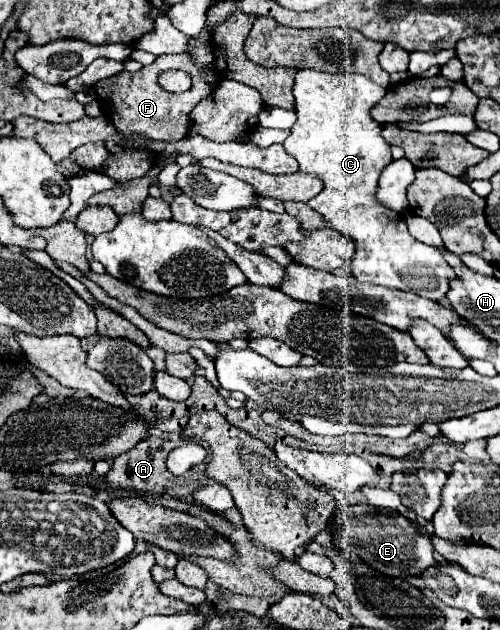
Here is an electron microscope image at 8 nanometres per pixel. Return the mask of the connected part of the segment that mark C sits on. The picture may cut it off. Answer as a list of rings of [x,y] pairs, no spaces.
[[[298,70],[296,84],[294,84],[294,100],[296,100],[296,124],[292,134],[284,140],[284,148],[290,156],[294,156],[300,164],[302,172],[310,172],[324,182],[324,190],[312,198],[308,204],[322,214],[328,228],[340,230],[342,236],[350,238],[356,248],[348,258],[348,272],[360,280],[370,284],[382,284],[398,290],[412,290],[418,296],[430,300],[442,300],[448,290],[450,278],[454,278],[452,266],[442,258],[442,254],[418,240],[414,240],[406,228],[404,216],[394,214],[392,210],[382,208],[382,204],[374,202],[374,190],[378,186],[380,172],[386,164],[392,162],[390,144],[382,138],[382,124],[374,122],[370,116],[372,106],[384,94],[374,87],[374,82],[360,74],[324,74],[316,70]]]

